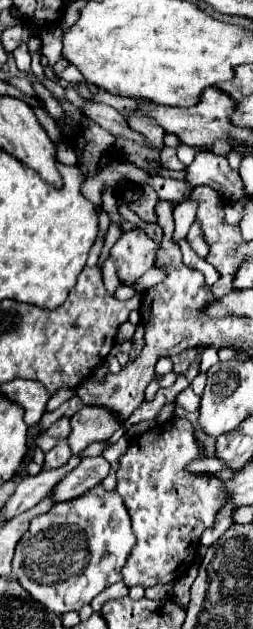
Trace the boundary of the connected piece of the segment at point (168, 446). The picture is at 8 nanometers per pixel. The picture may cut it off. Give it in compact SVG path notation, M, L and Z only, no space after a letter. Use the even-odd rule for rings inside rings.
M172 418L160 426L150 428L130 442L130 448L120 458L118 468L118 494L124 498L128 514L132 518L132 530L138 538L128 562L122 568L122 576L126 586L156 586L178 580L188 572L188 564L194 560L200 534L208 526L212 526L218 510L220 510L220 482L216 478L208 478L206 474L190 474L184 472L184 464L194 458L202 458L202 448L194 442L194 428L186 418Z

